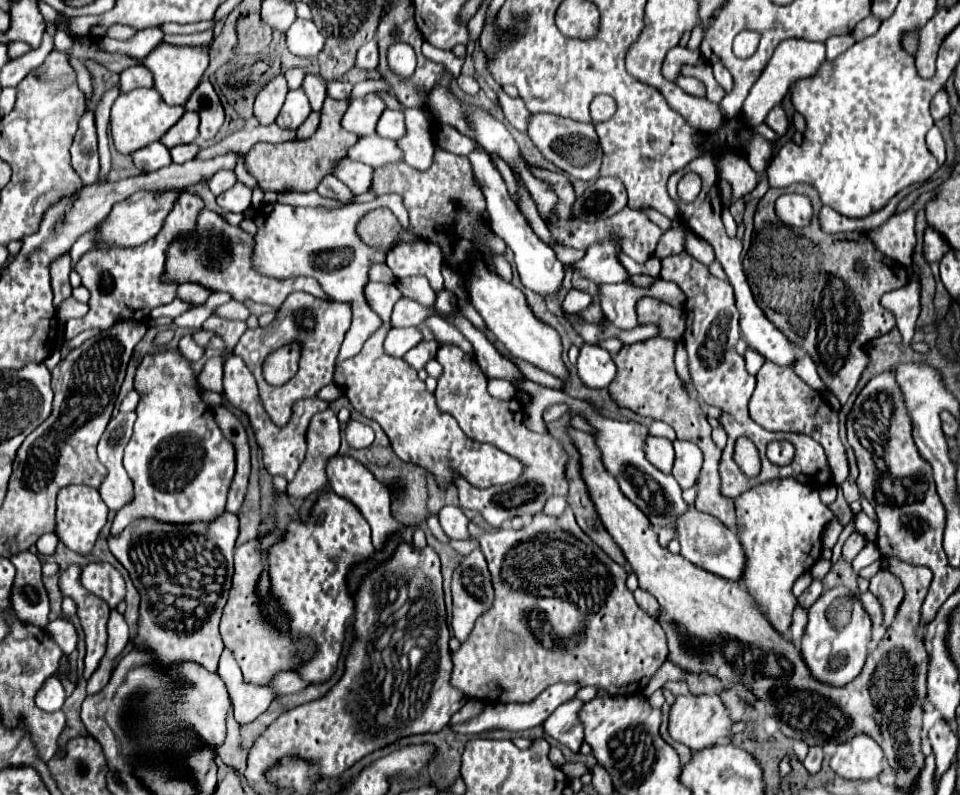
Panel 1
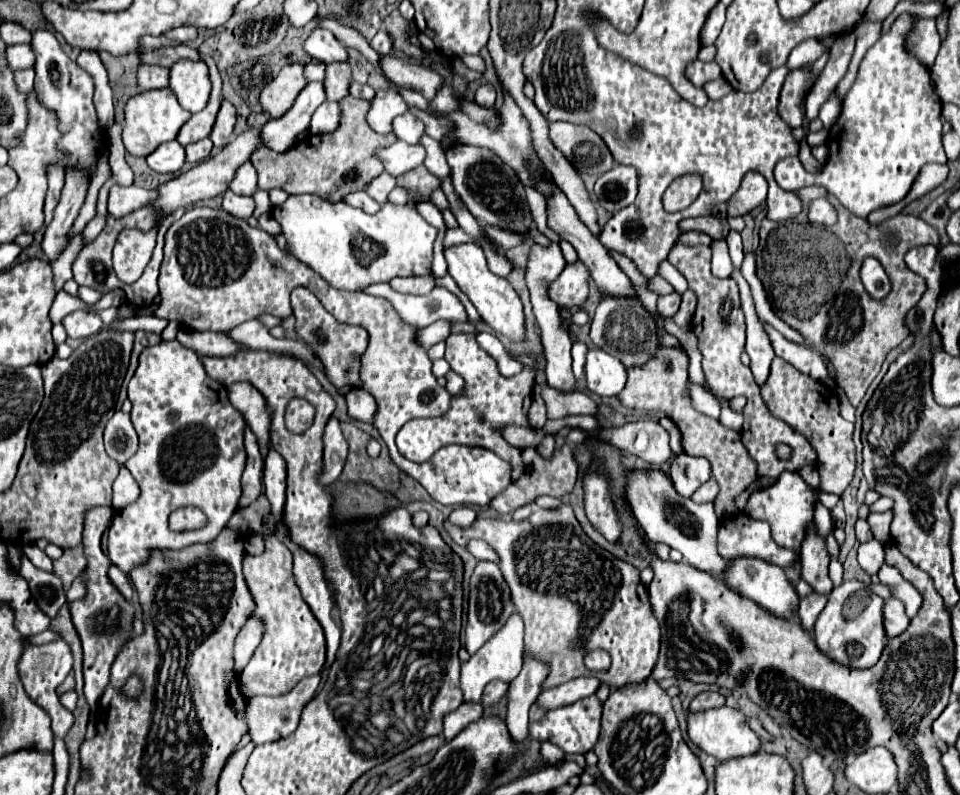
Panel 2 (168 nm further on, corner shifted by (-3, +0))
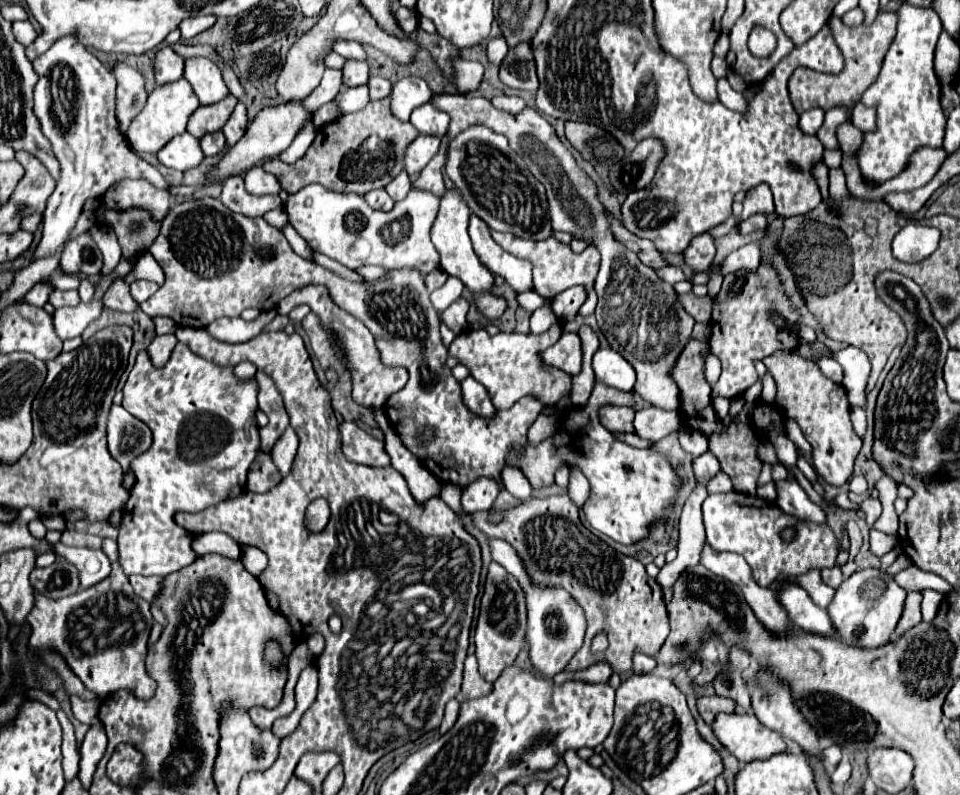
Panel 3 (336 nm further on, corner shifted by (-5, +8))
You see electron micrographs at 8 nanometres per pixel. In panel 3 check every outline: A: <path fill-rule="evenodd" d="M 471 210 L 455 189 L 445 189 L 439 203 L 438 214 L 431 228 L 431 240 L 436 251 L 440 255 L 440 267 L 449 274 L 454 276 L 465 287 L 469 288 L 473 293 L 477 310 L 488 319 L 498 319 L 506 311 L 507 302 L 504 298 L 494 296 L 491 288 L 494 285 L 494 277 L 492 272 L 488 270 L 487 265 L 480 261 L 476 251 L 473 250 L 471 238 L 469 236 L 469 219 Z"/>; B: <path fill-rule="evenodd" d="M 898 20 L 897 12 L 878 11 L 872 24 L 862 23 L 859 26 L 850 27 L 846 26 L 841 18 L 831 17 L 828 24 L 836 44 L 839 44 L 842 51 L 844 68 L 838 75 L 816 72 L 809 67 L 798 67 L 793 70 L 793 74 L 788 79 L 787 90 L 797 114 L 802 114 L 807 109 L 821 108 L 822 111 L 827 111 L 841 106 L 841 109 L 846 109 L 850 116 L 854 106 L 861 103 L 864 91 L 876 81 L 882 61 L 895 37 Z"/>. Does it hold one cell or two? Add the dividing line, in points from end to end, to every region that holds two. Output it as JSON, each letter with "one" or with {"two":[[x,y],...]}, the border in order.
{"A":"one","B":"one"}

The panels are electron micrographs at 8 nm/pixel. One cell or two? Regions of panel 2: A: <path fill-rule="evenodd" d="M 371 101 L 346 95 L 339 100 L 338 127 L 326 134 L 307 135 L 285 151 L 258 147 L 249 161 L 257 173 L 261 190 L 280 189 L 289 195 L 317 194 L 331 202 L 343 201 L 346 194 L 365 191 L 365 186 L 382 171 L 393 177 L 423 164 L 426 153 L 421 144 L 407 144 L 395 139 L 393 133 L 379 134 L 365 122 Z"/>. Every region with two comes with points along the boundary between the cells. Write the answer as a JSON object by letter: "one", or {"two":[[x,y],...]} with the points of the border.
{"A":{"two":[[395,140],[387,146],[379,147],[374,152],[384,170]]}}

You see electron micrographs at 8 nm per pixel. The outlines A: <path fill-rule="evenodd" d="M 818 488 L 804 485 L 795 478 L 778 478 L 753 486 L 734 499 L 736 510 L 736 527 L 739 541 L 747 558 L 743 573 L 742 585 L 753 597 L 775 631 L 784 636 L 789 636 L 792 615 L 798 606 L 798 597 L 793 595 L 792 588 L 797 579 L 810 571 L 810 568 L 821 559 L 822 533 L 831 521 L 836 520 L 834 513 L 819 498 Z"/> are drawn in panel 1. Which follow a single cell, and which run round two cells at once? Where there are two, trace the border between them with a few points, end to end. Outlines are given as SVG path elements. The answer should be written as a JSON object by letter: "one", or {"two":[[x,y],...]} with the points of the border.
{"A":"one"}

